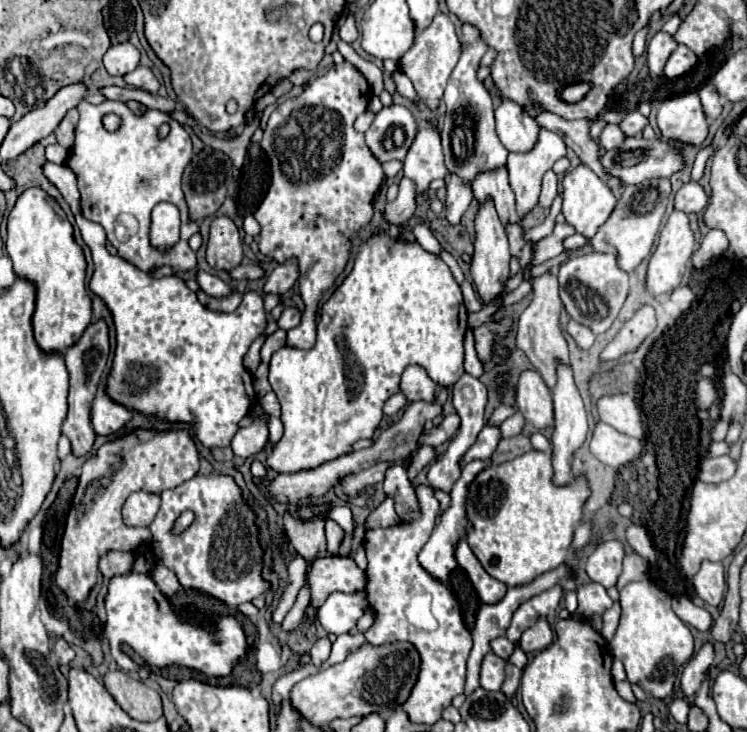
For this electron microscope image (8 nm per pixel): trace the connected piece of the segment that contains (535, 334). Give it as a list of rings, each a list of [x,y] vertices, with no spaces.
[[[543,274],[541,278],[533,280],[533,302],[527,306],[527,310],[519,318],[517,326],[517,346],[527,354],[529,362],[535,366],[535,370],[541,374],[547,388],[555,388],[555,360],[563,360],[563,364],[569,364],[569,352],[567,342],[559,328],[559,314],[563,310],[563,304],[559,300],[557,292],[559,284],[553,274]]]

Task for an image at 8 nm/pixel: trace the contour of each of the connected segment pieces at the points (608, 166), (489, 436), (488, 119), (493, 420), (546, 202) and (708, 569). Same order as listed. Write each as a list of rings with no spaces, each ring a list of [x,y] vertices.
[[[629,136],[629,138],[625,138],[625,142],[619,148],[603,152],[601,160],[603,160],[603,170],[609,176],[619,176],[619,180],[623,180],[623,186],[635,186],[635,184],[641,184],[651,178],[669,178],[673,172],[683,168],[679,150],[673,148],[669,142],[657,140],[657,138],[645,140],[645,138],[637,138],[637,136]]]
[[[485,426],[481,432],[479,432],[479,438],[477,442],[463,454],[463,460],[459,460],[459,468],[463,468],[465,464],[473,462],[473,460],[489,460],[491,454],[495,452],[497,444],[499,444],[501,436],[499,436],[499,428],[491,428],[491,426]]]
[[[463,24],[463,44],[465,50],[447,82],[445,88],[445,120],[441,128],[441,138],[443,138],[443,154],[445,154],[445,164],[449,172],[455,172],[461,180],[475,180],[479,172],[489,172],[495,168],[505,168],[507,160],[507,148],[503,148],[501,140],[495,134],[495,116],[493,116],[493,100],[489,90],[477,82],[475,72],[477,72],[477,62],[485,54],[487,46],[479,36],[479,30],[473,26]]]
[[[501,404],[501,406],[491,414],[491,418],[489,418],[487,422],[489,422],[489,424],[499,426],[503,420],[507,420],[507,418],[509,418],[509,416],[513,416],[513,414],[515,414],[515,408],[509,408],[509,406],[503,406],[503,404]]]
[[[549,170],[543,176],[543,188],[541,188],[541,196],[539,196],[539,206],[541,208],[551,208],[551,202],[557,194],[557,176],[553,170]]]
[[[703,562],[693,578],[697,594],[711,606],[719,606],[725,594],[725,568],[721,562]]]

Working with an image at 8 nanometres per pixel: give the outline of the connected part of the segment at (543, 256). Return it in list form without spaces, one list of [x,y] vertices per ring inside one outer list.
[[[555,224],[555,230],[551,236],[535,242],[535,256],[531,256],[531,266],[543,264],[545,260],[559,256],[563,252],[563,238],[573,232],[575,230],[569,224]]]

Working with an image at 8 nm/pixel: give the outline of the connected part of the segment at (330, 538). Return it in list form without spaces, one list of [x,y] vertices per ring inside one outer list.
[[[327,520],[325,532],[327,532],[327,548],[329,548],[329,554],[331,554],[331,556],[339,554],[339,546],[343,544],[347,532],[345,532],[339,524],[335,524],[333,520]]]

